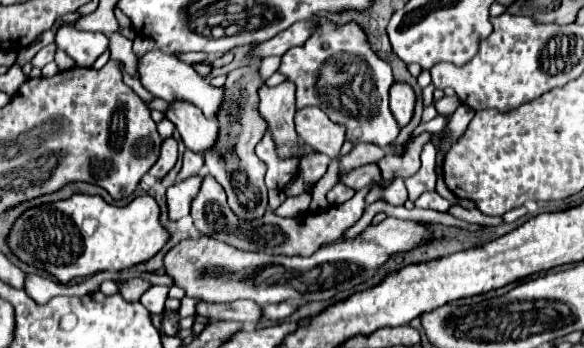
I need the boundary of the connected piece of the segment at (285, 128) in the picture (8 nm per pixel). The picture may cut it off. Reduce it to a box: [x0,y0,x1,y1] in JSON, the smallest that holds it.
[258,83,308,159]

